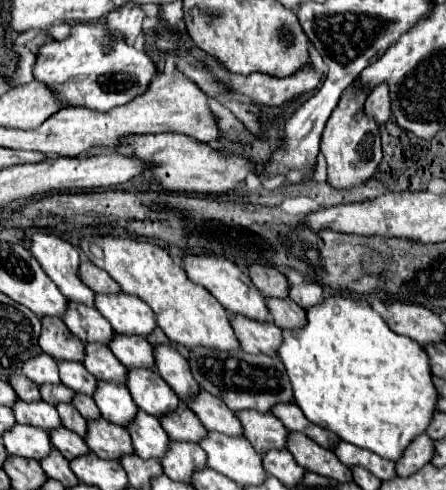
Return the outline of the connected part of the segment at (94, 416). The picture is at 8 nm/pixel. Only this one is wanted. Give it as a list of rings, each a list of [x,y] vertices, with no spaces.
[[[76,394],[76,398],[74,398],[72,404],[74,404],[74,408],[76,408],[86,420],[98,420],[98,418],[100,418],[98,406],[96,406],[94,398],[90,398],[90,396],[78,396],[78,394]]]

